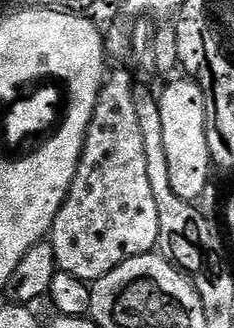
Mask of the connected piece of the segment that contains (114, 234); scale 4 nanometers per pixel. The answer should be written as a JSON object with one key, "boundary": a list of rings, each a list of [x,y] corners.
{"boundary":[[[117,69],[106,76],[101,85],[101,90],[95,103],[95,111],[91,115],[91,123],[87,127],[87,135],[83,143],[83,151],[79,159],[79,167],[75,171],[75,179],[71,179],[71,187],[65,196],[63,207],[59,207],[59,215],[55,215],[53,227],[51,230],[51,244],[55,251],[57,268],[67,275],[75,275],[75,279],[86,279],[89,272],[92,271],[93,265],[105,265],[101,267],[112,267],[117,264],[119,255],[136,255],[138,253],[151,253],[158,248],[161,240],[159,231],[159,211],[155,207],[155,195],[151,191],[151,182],[147,180],[147,155],[143,148],[143,131],[139,131],[139,119],[135,116],[135,99],[133,91],[135,82],[125,69]]]}

